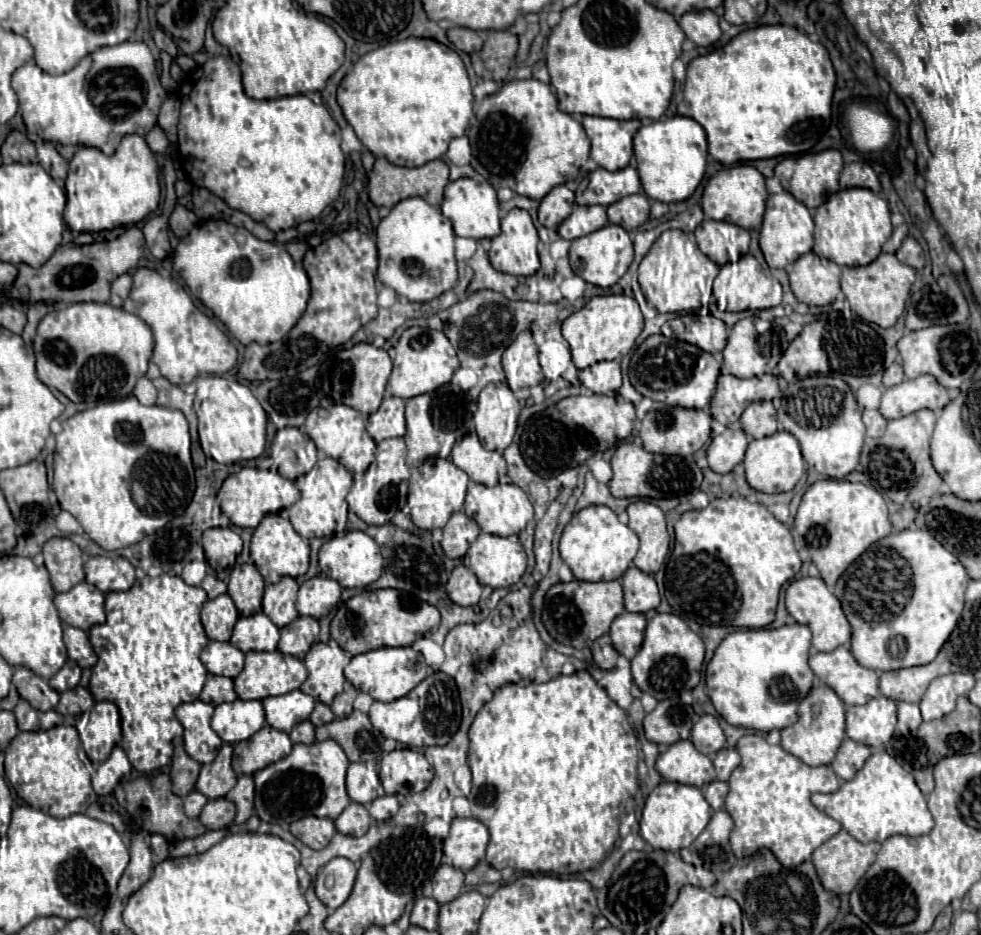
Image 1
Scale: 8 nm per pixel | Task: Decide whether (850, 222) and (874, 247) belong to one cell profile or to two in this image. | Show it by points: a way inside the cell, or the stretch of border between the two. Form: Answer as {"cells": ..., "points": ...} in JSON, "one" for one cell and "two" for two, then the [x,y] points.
{"cells":"one","points":[[870,225]]}

